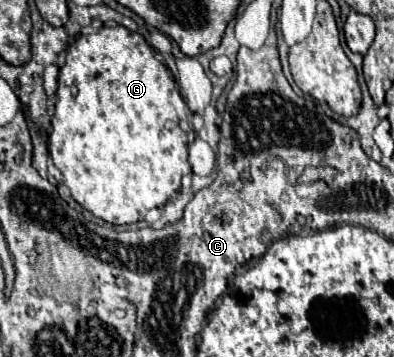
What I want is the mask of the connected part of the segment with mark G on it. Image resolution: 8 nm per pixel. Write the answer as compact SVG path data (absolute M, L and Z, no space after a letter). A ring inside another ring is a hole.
M113 25L113 27L103 27L103 29L99 29L99 31L97 31L97 33L83 33L83 35L79 35L79 37L77 37L77 39L75 39L75 43L73 43L73 45L71 45L71 47L69 47L69 51L67 51L67 61L65 61L65 67L63 67L63 69L61 69L61 73L59 73L59 89L57 89L57 97L59 97L59 101L57 101L57 105L55 105L55 113L53 113L53 119L51 119L51 135L49 135L49 155L51 155L51 159L53 159L53 163L55 163L55 167L57 167L57 169L59 169L59 171L61 171L61 175L63 175L63 183L65 183L65 185L67 185L67 187L69 187L69 191L71 191L71 197L73 197L73 199L75 199L75 201L77 201L77 203L79 203L79 205L81 205L81 207L85 207L85 209L87 209L87 211L91 211L91 213L93 213L93 215L95 215L95 217L99 217L99 219L103 219L103 221L107 221L107 223L111 223L111 225L131 225L131 223L137 223L137 221L141 221L141 219L143 219L143 217L145 217L145 213L147 213L147 211L149 211L149 209L155 209L155 207L163 207L163 205L165 205L165 203L167 203L167 201L169 201L169 199L171 199L171 195L173 195L173 193L177 193L177 191L179 191L179 189L181 189L181 177L183 177L183 175L187 175L187 173L191 173L191 165L189 165L189 161L188 161L188 149L187 149L187 133L183 133L183 131L184 131L184 132L190 132L190 131L191 131L191 130L194 130L194 127L193 127L193 125L192 125L192 117L193 117L193 114L192 114L192 113L191 113L191 111L189 111L189 107L187 107L187 105L185 105L185 101L183 101L183 97L181 97L181 93L179 93L179 87L177 87L177 83L175 83L175 79L173 79L173 75L171 75L171 73L169 73L169 69L167 69L167 67L165 67L165 65L163 65L163 63L161 63L161 59L159 59L159 57L157 57L157 53L155 53L155 51L153 51L153 49L151 49L151 47L149 47L149 45L147 45L147 41L145 41L145 39L143 39L143 36L141 36L141 35L139 35L139 33L133 33L133 31L129 31L129 29L127 29L127 27L123 27L123 25ZM72 86L75 86L75 87L76 87L76 88L77 88L77 94L76 94L76 95L73 95L73 94L72 94L72 92L71 92L71 87L72 87ZM165 121L178 121L178 122L177 122L177 123L178 123L178 126L179 126L179 127L180 127L180 129L181 129L181 130L183 130L183 131L177 131L177 129L165 129Z

